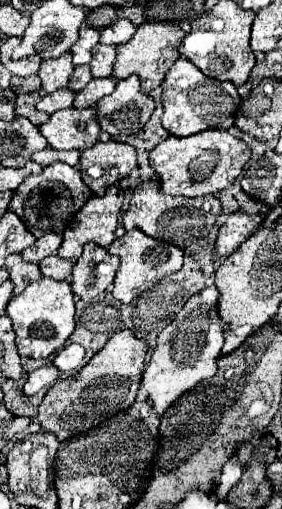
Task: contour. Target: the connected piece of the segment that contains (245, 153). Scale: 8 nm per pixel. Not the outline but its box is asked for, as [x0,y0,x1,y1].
[149,129,251,197]

